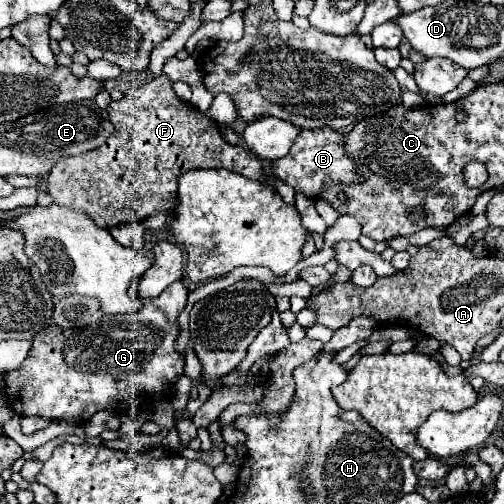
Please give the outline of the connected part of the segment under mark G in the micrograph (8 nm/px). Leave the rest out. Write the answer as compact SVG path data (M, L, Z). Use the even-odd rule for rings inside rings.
M179 280L179 284L171 284L163 296L157 296L155 300L143 300L141 308L135 312L103 316L103 320L85 328L67 330L49 326L47 330L39 332L39 336L33 336L31 350L23 364L17 370L5 374L7 406L19 416L43 416L71 424L79 424L79 418L81 422L87 422L99 410L113 410L119 414L131 410L149 410L154 406L154 400L163 400L173 392L177 378L183 374L185 358L177 350L175 342L179 336L177 318L187 304L187 294L189 290Z

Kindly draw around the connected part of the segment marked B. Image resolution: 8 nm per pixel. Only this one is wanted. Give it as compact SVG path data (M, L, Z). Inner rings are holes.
M313 128L313 130L301 130L291 152L283 158L273 160L271 164L273 174L289 184L295 192L301 192L307 198L321 198L321 192L325 184L335 182L335 184L359 184L363 182L361 172L359 172L359 162L351 156L347 156L345 150L345 134L333 130L333 128Z

